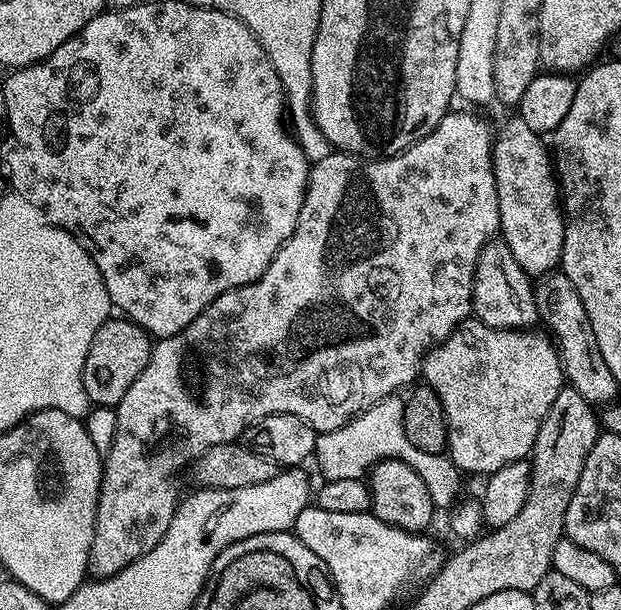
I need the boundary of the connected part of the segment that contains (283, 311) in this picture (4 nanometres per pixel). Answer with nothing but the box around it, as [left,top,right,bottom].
[87,111,499,580]

